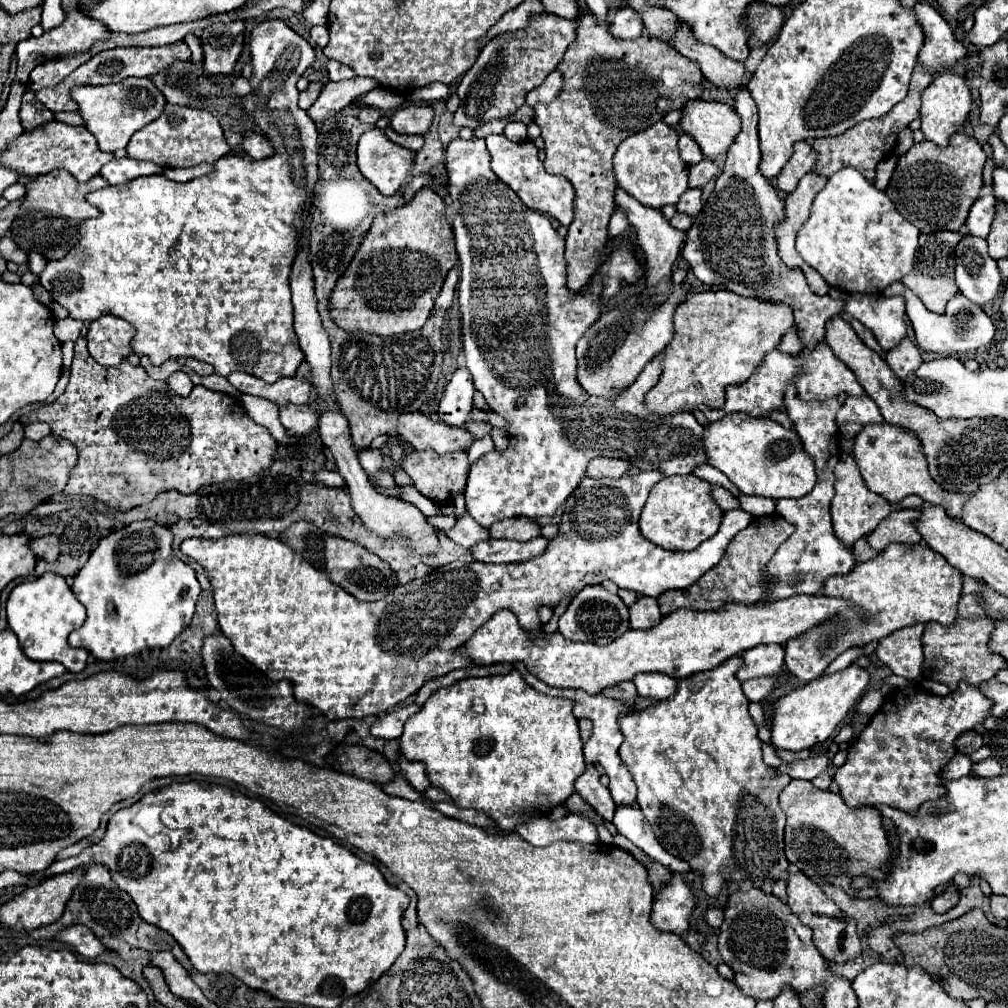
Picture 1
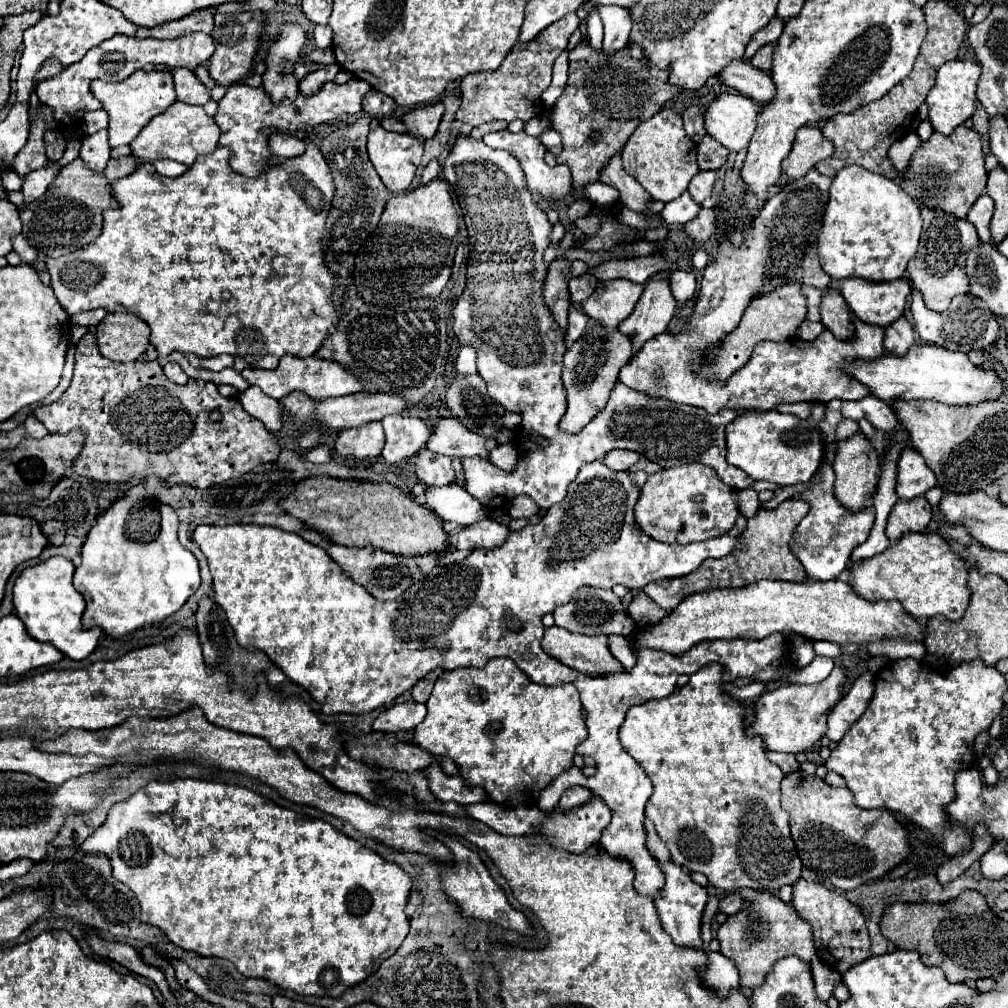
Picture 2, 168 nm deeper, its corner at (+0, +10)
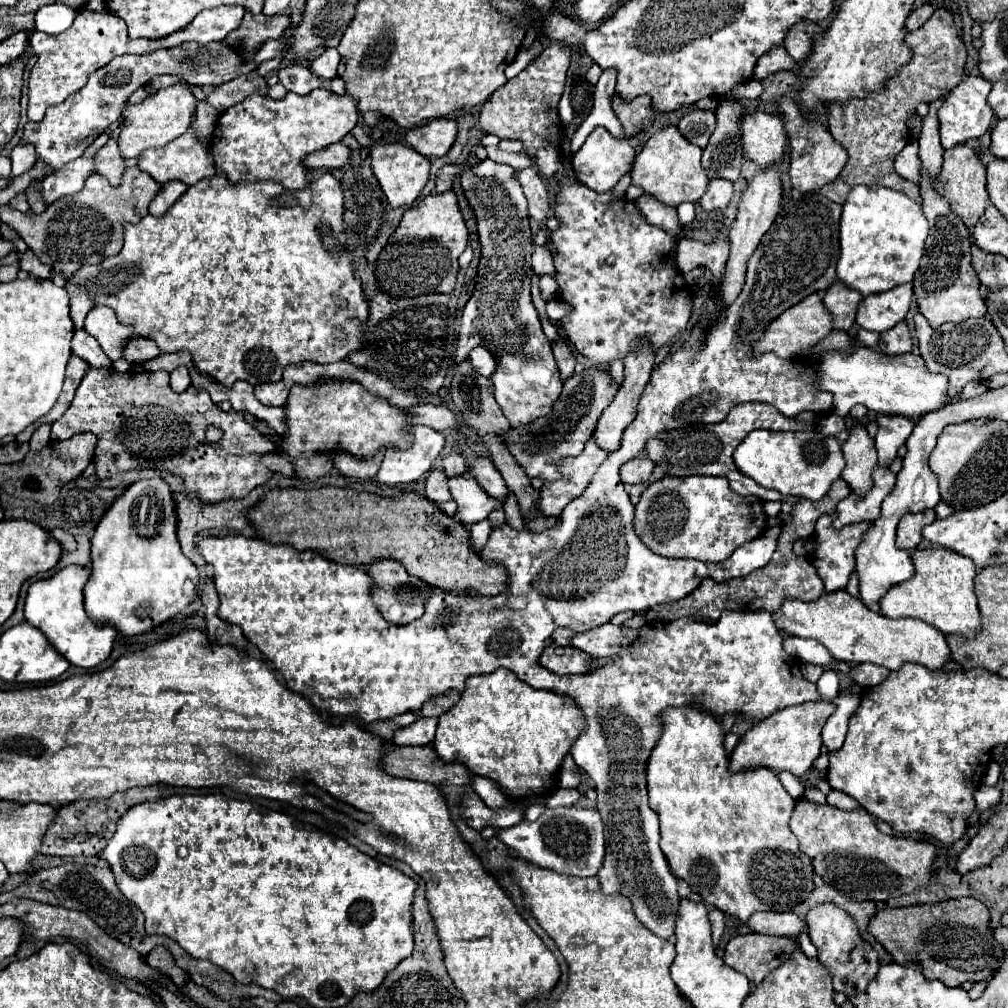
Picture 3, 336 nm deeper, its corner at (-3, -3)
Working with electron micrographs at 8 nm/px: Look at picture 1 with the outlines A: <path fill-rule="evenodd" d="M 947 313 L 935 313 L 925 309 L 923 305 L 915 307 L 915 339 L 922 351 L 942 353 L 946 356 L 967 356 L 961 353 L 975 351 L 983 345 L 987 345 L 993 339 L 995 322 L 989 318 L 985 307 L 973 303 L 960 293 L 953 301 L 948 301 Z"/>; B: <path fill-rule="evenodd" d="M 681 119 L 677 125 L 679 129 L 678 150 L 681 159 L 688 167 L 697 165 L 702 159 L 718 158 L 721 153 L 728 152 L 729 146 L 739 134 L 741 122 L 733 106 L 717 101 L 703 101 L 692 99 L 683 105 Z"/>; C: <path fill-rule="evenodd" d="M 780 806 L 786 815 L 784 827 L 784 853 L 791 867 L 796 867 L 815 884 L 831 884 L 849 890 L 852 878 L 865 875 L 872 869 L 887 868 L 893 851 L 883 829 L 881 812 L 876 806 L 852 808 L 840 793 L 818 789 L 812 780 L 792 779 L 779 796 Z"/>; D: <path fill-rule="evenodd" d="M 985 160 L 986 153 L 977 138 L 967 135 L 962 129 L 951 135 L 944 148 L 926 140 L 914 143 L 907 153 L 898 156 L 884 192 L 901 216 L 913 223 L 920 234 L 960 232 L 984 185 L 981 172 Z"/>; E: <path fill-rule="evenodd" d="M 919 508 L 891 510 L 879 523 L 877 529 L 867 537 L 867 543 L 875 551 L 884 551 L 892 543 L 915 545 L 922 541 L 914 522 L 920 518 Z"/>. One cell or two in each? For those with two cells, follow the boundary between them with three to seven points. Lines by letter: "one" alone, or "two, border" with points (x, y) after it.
A: one
B: two, border (680, 132), (686, 132), (693, 139), (704, 157)
C: one
D: one
E: one

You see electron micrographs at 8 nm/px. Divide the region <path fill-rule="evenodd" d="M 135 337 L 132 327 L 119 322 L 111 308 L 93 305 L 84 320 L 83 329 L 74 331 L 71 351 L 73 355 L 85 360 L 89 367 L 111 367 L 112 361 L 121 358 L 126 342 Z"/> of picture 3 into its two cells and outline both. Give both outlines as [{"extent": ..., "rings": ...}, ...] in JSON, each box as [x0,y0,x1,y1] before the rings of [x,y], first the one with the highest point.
[{"extent":[83,305,136,361],"rings":[[[93,305],[84,320],[83,330],[98,341],[110,361],[119,360],[126,342],[136,337],[132,327],[119,322],[116,313],[107,306]]]},{"extent":[71,329,112,367],"rings":[[[83,329],[74,331],[71,351],[85,360],[89,367],[111,367],[112,361],[104,354],[98,341]]]}]

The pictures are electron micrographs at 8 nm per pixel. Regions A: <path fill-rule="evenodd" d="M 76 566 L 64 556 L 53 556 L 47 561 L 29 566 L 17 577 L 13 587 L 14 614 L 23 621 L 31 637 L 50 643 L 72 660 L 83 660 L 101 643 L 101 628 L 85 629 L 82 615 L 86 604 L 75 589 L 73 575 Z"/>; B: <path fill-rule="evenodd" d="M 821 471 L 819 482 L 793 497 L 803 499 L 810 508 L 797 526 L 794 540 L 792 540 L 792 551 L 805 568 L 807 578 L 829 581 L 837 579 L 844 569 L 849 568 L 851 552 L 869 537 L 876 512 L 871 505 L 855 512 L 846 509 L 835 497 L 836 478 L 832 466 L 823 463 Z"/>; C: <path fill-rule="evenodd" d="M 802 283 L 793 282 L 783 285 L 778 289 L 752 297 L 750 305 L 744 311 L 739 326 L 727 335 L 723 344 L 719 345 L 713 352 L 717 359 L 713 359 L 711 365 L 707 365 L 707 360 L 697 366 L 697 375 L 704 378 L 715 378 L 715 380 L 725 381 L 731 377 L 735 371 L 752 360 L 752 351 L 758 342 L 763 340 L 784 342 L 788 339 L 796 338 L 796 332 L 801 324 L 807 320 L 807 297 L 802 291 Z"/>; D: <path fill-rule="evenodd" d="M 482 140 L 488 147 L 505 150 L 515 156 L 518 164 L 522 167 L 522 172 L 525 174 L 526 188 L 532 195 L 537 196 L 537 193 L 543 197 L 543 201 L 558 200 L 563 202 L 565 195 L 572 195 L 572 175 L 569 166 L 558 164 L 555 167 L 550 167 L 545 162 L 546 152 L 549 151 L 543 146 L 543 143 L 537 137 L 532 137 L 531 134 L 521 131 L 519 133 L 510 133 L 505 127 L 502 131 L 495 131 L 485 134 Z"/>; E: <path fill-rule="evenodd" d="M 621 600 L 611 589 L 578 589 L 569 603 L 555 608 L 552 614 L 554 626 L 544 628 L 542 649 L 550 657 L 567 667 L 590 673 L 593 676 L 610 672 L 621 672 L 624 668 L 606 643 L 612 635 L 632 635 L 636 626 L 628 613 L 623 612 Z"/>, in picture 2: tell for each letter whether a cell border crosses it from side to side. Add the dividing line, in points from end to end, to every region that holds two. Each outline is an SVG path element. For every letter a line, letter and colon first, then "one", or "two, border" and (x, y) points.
A: one
B: one
C: one
D: one
E: two, border (554, 626), (561, 626), (569, 631), (582, 634), (603, 634), (606, 637)

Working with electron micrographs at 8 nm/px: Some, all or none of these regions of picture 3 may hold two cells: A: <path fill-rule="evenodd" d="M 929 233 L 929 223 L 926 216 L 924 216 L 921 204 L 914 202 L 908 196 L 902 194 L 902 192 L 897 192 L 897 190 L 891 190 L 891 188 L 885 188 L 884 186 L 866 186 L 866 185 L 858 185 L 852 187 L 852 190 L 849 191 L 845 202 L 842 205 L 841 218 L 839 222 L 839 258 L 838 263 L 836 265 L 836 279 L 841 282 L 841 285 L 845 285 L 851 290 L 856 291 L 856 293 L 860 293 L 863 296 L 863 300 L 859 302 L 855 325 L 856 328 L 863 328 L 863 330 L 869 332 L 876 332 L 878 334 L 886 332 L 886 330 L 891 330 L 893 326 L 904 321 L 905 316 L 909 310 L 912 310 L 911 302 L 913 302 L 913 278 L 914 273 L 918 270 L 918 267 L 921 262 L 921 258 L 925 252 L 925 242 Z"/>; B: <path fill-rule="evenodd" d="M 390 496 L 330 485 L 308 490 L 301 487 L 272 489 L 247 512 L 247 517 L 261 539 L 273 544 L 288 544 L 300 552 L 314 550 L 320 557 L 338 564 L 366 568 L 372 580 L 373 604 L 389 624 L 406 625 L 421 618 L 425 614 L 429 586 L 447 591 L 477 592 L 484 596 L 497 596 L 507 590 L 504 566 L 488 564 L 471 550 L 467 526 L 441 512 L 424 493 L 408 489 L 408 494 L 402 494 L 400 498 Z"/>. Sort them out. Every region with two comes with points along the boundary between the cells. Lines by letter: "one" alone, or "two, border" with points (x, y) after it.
A: two, border (912, 283), (896, 285), (885, 291), (879, 291), (863, 297)
B: two, border (366, 567), (375, 559), (395, 559), (410, 575), (418, 577), (429, 585)

